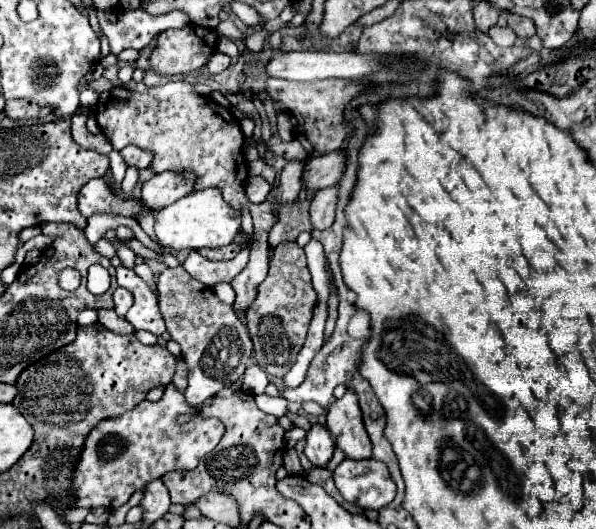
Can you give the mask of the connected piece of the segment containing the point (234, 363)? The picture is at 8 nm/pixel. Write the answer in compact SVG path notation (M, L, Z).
M183 266L167 268L157 278L159 308L167 324L167 332L181 344L183 358L189 366L189 384L185 388L185 402L193 408L203 400L215 396L221 388L237 382L253 356L253 342L243 320L235 310L215 296L211 288L203 288L199 280L189 276Z

